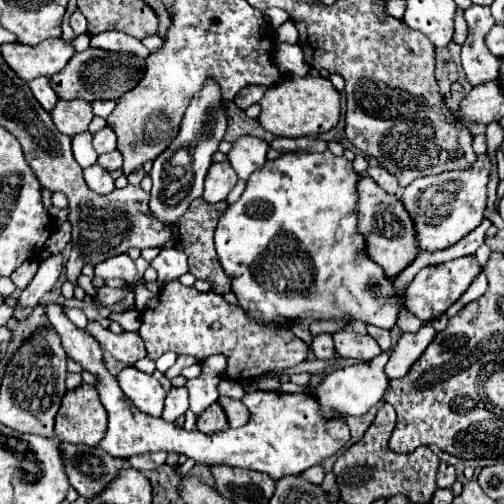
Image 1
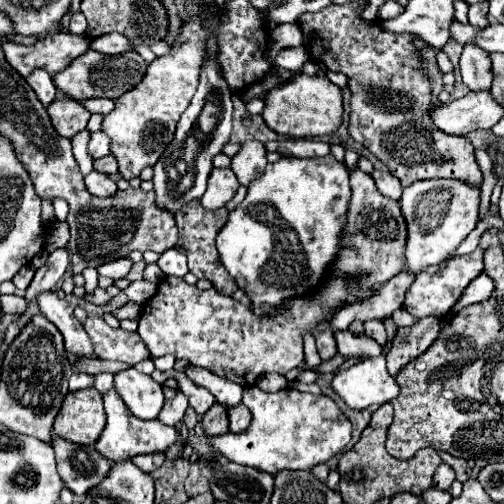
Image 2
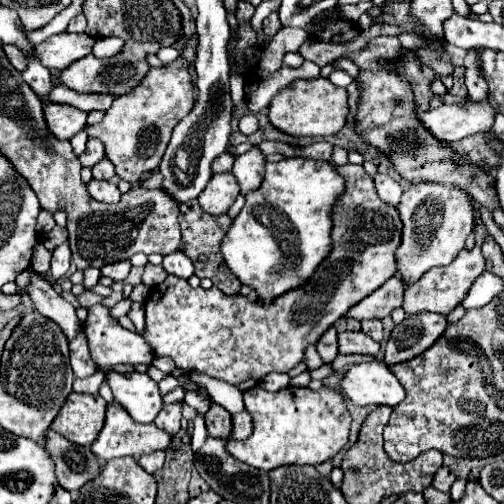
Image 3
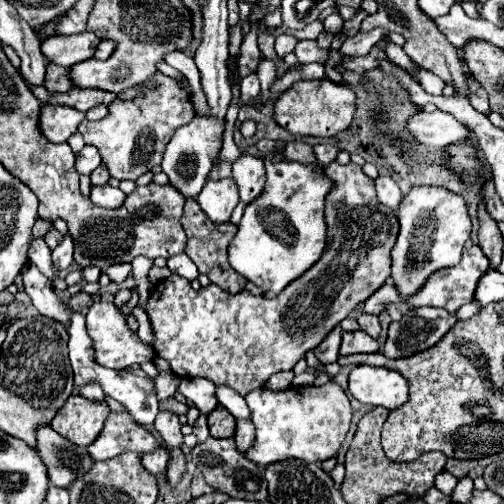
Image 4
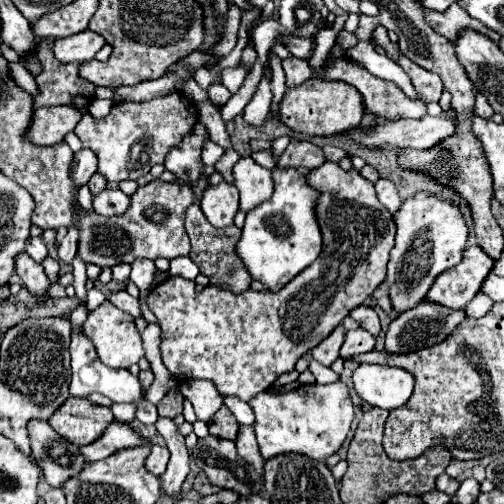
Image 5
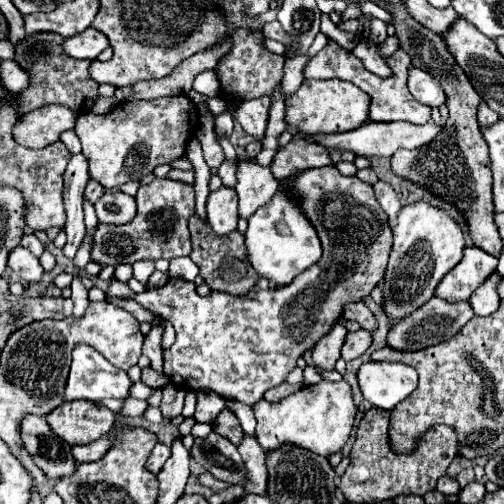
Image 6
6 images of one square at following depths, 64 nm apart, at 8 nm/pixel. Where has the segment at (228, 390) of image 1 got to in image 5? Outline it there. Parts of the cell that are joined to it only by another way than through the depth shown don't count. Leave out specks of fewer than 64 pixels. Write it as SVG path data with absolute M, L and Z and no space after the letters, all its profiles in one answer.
M224 398L224 404L234 412L236 420L242 426L252 426L254 424L254 412L252 412L252 408L246 402L236 400L236 398Z

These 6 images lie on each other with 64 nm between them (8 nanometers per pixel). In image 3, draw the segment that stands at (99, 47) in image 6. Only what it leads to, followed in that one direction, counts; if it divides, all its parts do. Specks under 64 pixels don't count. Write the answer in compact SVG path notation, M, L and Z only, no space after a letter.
M86 32L82 34L56 34L50 36L48 40L44 40L42 44L38 44L34 48L34 54L40 58L40 62L50 68L50 70L64 70L68 68L72 62L92 54L92 46L94 46L96 38L88 36Z

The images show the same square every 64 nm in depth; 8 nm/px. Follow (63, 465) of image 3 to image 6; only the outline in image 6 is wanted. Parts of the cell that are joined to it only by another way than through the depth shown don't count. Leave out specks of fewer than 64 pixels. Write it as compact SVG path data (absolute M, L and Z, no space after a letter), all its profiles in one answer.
M26 414L20 422L20 438L34 464L50 480L74 472L76 462L72 460L70 446L50 430L48 422L42 416Z

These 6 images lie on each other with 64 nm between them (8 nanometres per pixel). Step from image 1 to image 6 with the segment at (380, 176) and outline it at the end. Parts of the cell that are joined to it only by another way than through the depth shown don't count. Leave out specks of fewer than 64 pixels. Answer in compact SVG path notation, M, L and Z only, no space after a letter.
M378 180L378 182L374 184L374 194L376 194L376 200L378 200L378 204L382 206L382 210L388 214L388 218L394 220L394 218L398 216L398 212L400 212L402 206L400 206L400 200L398 200L398 196L394 194L392 186Z

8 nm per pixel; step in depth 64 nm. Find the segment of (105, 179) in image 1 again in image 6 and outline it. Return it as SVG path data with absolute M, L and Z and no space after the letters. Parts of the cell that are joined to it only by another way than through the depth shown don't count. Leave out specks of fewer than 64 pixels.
M106 190L96 202L96 216L102 224L128 224L136 218L136 198L120 190Z

